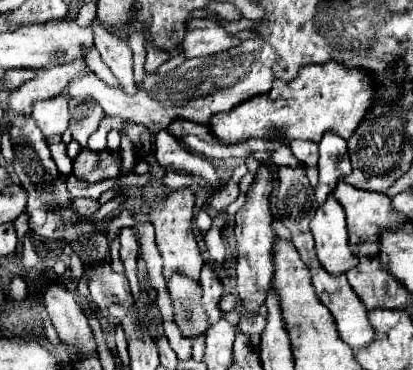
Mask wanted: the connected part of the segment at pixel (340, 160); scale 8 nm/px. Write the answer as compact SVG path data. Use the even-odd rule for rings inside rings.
M325 133L319 141L319 185L315 189L317 203L325 203L343 175L349 175L351 163L347 155L347 141L335 133Z

